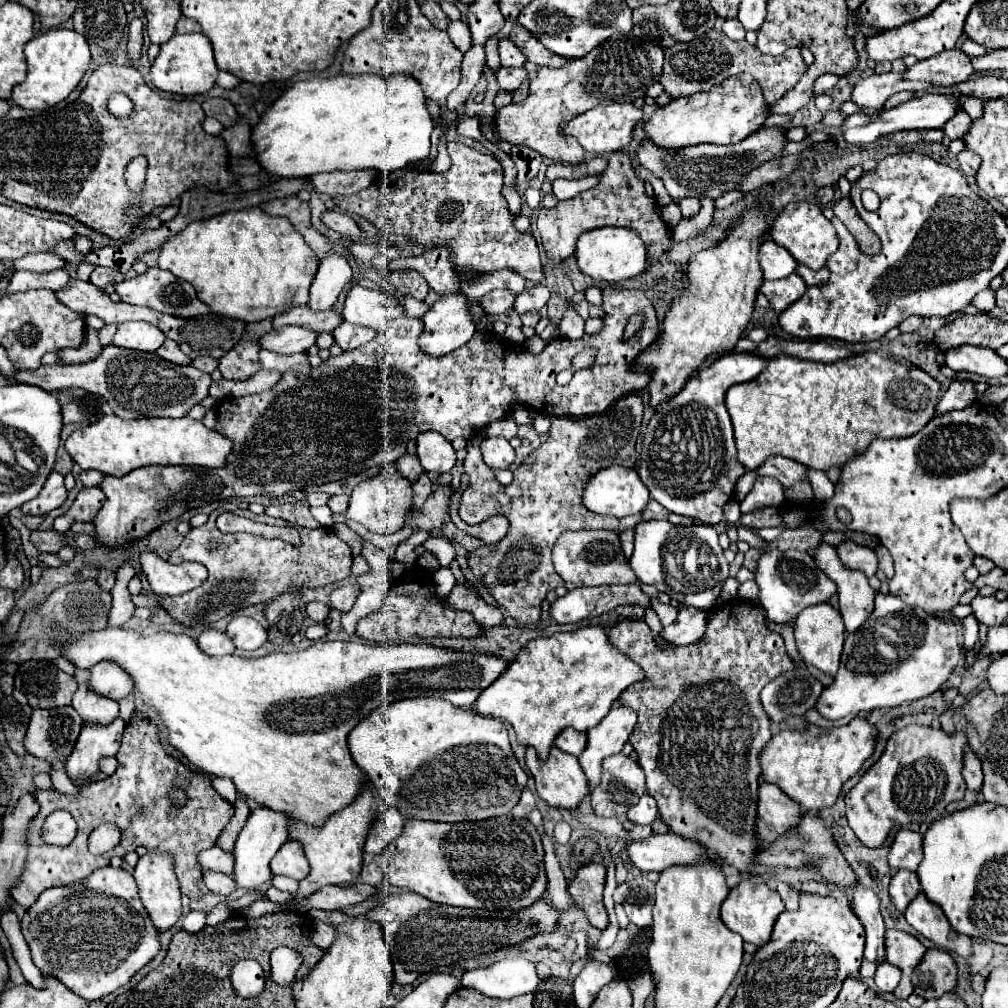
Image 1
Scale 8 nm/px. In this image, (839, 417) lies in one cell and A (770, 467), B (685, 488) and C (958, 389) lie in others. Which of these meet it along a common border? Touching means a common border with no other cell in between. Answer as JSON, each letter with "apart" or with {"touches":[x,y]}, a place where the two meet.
{"A":{"touches":[783,456]},"B":{"touches":[730,415]},"C":{"touches":[938,402]}}

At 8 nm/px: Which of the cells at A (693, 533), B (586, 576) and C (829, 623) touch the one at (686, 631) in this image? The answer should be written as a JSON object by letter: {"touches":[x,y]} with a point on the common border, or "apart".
{"A":{"touches":[694,606]},"B":"apart","C":"apart"}

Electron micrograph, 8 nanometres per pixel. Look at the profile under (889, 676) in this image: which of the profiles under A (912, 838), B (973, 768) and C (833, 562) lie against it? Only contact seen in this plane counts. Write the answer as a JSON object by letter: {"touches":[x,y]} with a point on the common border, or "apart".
{"A":"apart","B":"apart","C":{"touches":[867,616]}}

